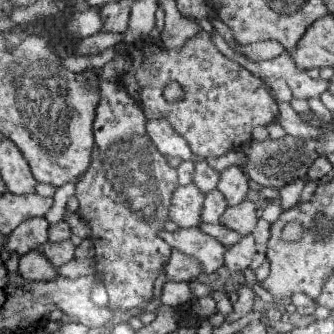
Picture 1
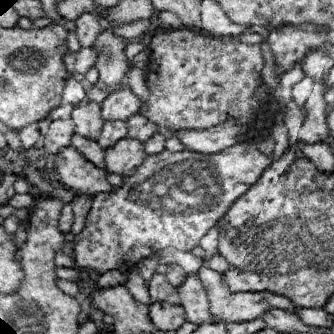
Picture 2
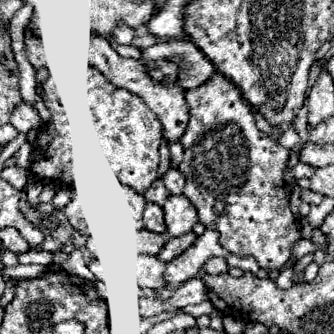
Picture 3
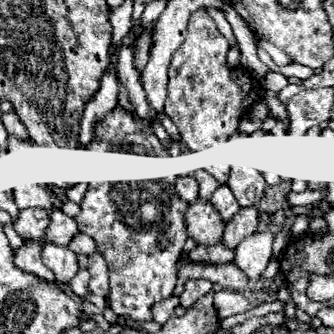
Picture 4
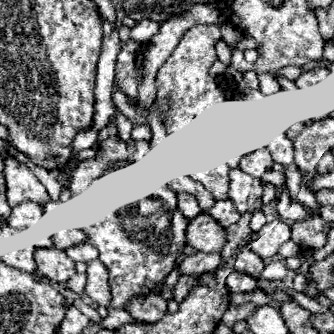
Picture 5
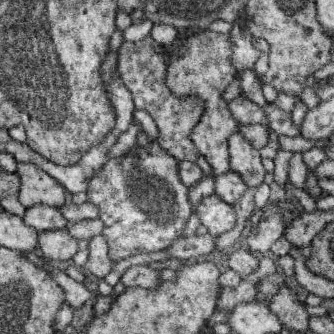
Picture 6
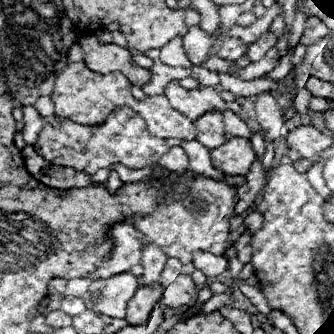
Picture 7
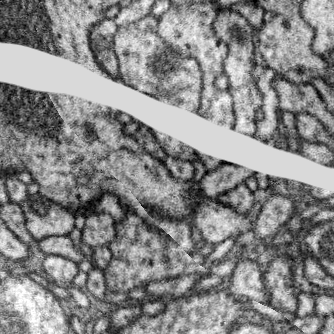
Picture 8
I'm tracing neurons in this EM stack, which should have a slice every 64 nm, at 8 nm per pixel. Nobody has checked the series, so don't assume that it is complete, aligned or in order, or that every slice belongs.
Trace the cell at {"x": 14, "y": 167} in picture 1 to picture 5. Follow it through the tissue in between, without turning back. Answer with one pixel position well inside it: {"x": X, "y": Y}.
{"x": 22, "y": 186}

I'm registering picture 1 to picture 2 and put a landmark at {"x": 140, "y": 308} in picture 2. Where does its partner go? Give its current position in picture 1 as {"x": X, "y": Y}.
{"x": 57, "y": 279}

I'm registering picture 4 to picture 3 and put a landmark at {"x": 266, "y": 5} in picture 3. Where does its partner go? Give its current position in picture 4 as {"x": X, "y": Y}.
{"x": 29, "y": 30}

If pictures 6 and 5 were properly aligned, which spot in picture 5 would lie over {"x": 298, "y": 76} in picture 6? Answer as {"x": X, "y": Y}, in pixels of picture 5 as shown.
{"x": 284, "y": 69}

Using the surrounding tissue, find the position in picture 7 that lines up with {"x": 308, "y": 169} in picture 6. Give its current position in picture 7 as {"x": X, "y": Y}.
{"x": 239, "y": 60}

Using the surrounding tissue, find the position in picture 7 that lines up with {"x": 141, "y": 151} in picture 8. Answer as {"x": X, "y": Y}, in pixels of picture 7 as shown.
{"x": 138, "y": 177}

